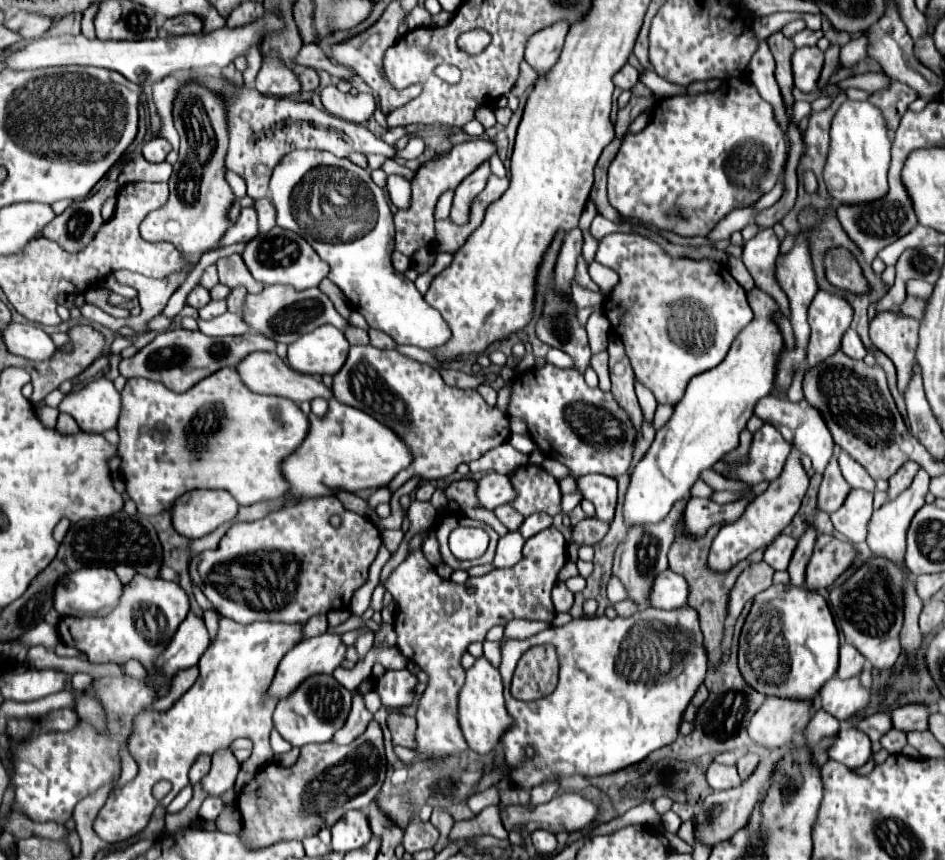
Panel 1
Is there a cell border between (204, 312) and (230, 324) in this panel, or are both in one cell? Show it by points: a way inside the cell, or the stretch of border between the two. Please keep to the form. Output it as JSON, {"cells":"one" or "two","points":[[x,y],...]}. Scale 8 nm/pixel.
{"cells":"two","points":[[199,318],[204,320],[211,320],[215,317],[218,317],[219,315],[223,315],[223,313],[226,313],[228,310]]}

